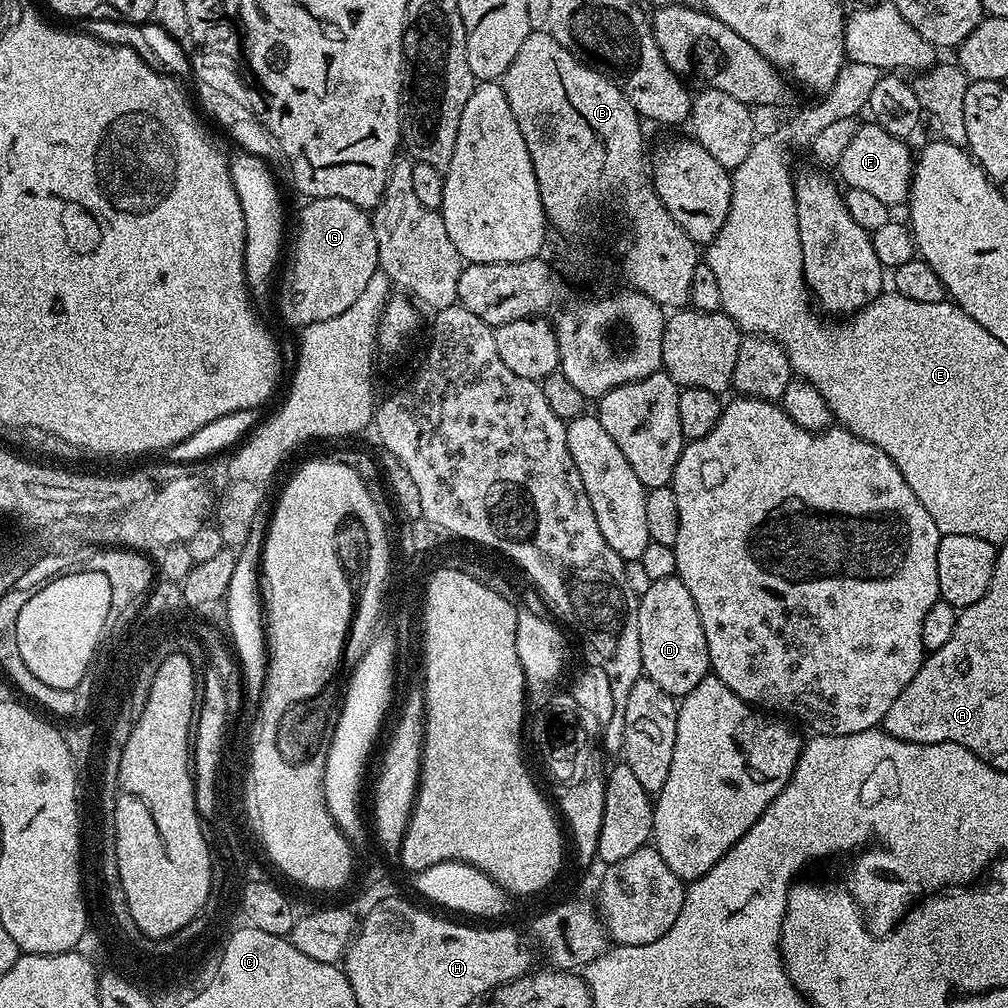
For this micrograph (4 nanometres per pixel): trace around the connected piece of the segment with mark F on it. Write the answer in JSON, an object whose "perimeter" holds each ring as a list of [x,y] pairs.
{"perimeter":[[[875,122],[861,123],[856,129],[850,146],[842,153],[838,165],[839,179],[848,188],[863,190],[874,198],[886,202],[889,206],[903,205],[908,199],[908,189],[912,182],[914,152],[907,148],[901,137],[882,130]]]}

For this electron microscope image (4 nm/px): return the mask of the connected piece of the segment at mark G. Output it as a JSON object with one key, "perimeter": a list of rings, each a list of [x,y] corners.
{"perimeter":[[[325,196],[309,199],[305,204],[308,205],[301,210],[300,221],[296,224],[296,249],[292,252],[292,261],[288,269],[287,264],[283,269],[274,296],[281,318],[295,330],[303,330],[314,322],[326,322],[326,318],[338,318],[338,314],[350,310],[380,267],[372,217],[365,209],[354,206],[354,202],[346,202],[346,198]]]}

